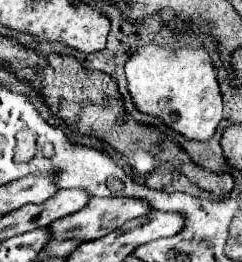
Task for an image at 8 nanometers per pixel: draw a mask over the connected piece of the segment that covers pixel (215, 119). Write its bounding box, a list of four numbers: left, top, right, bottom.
[125,42,223,142]

